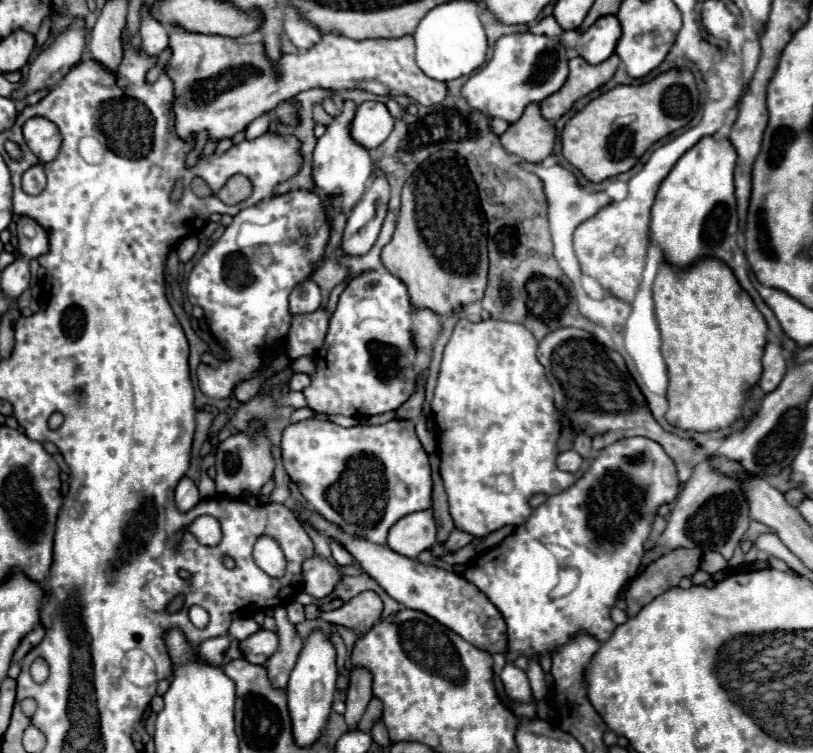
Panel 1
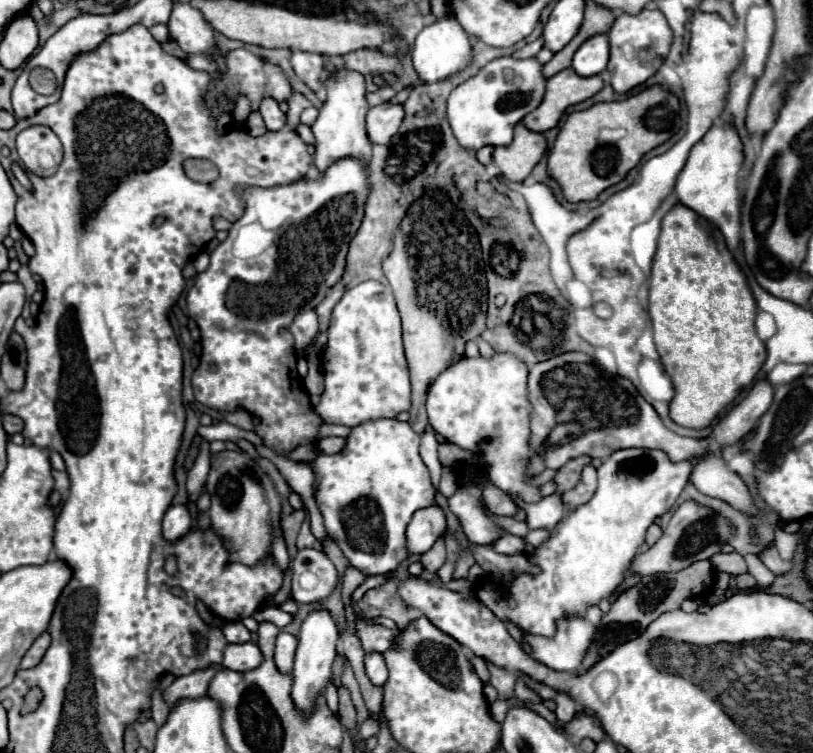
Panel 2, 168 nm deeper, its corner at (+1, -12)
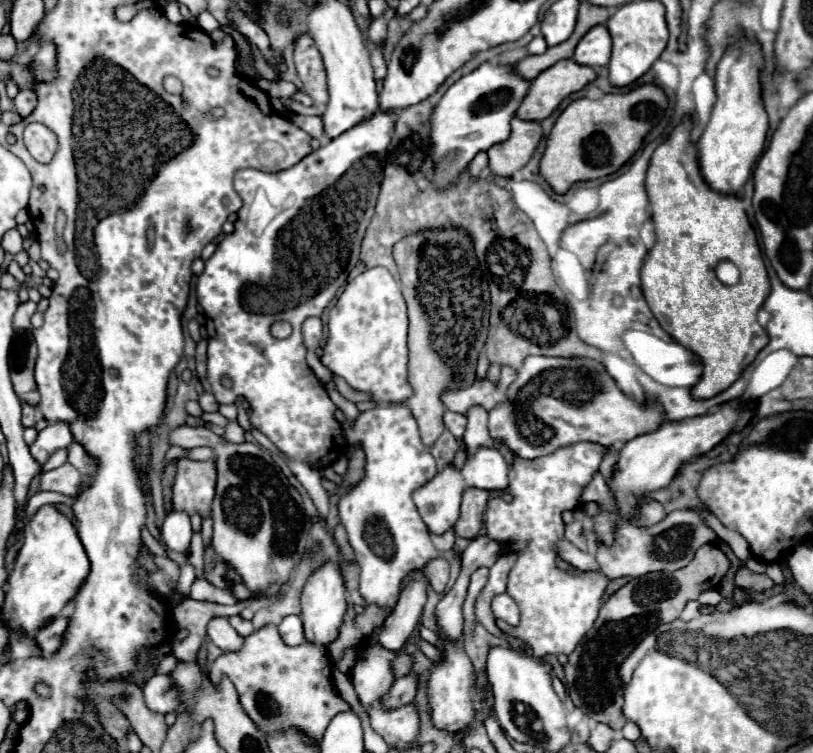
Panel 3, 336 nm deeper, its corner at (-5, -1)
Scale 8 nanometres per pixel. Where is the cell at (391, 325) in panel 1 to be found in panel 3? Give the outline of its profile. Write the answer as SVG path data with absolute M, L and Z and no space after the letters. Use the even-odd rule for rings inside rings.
M374 267L352 279L330 311L328 341L322 363L350 387L370 391L378 403L402 403L412 395L408 385L408 315L400 283L384 267Z

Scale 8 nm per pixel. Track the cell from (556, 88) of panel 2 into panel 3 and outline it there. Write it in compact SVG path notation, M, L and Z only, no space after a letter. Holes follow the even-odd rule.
M572 59L558 61L530 81L530 89L516 109L516 117L526 121L542 121L552 115L564 97L580 91L594 79L596 71L592 67L578 65Z

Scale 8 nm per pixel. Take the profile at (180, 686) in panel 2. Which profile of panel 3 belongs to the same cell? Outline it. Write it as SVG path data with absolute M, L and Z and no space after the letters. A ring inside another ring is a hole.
M154 675L142 689L144 701L154 713L172 713L178 707L178 689L172 685L170 675Z

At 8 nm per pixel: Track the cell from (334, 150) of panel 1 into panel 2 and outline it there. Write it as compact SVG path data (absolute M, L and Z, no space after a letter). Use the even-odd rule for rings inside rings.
M338 70L336 74L328 76L326 80L326 102L320 108L318 120L312 124L312 132L316 136L316 152L314 152L314 164L318 172L326 172L330 164L342 160L342 158L356 158L360 160L366 168L370 164L370 152L372 144L366 136L366 126L364 118L368 112L366 104L366 88L364 88L364 76L358 72L348 72L348 70Z

